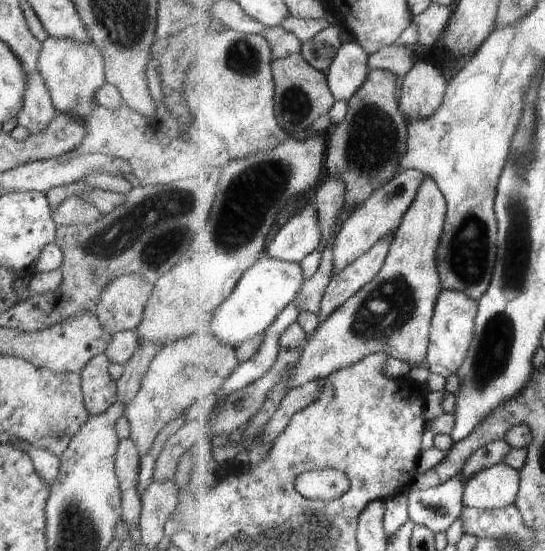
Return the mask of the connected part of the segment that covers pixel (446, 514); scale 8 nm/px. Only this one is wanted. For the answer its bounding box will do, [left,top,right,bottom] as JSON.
[410,472,467,533]

